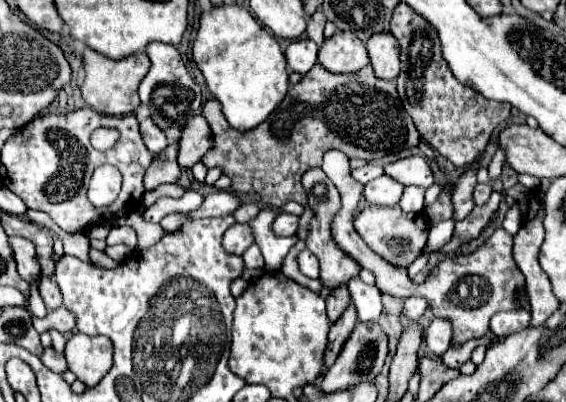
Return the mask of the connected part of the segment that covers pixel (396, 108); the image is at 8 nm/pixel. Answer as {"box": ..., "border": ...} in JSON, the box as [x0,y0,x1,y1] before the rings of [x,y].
{"box":[201,64,419,208],"border":[[[315,64],[283,98],[283,102],[269,114],[265,122],[251,128],[249,132],[235,130],[227,124],[225,114],[221,112],[221,104],[217,100],[207,100],[203,104],[201,114],[211,126],[213,132],[213,148],[201,158],[205,166],[217,166],[223,174],[227,174],[233,182],[233,192],[237,194],[259,194],[265,206],[277,208],[289,200],[307,204],[307,194],[301,186],[301,176],[309,170],[319,166],[323,154],[331,148],[345,152],[349,158],[363,158],[373,162],[387,154],[393,154],[403,148],[413,148],[419,144],[419,132],[411,120],[411,116],[403,110],[401,100],[395,90],[395,82],[379,80],[373,74],[371,64],[353,74],[333,74],[323,66]]]}

